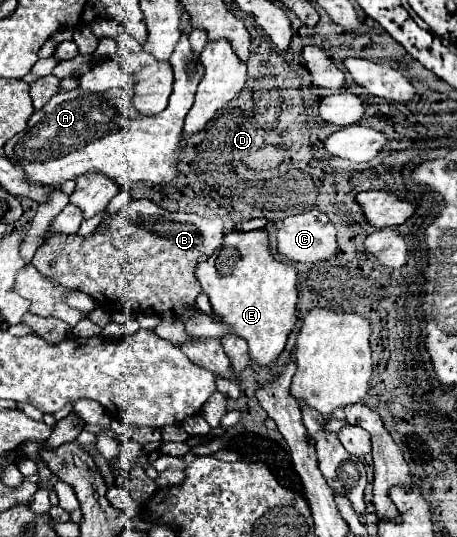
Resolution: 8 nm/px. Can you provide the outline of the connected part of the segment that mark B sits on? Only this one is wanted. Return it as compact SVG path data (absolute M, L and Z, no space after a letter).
M149 199L131 201L113 221L91 237L59 235L41 245L33 265L41 275L57 285L81 289L99 303L125 303L137 313L155 313L161 319L183 319L193 309L201 285L195 269L223 241L223 221L219 217L199 217L191 213L171 213Z

